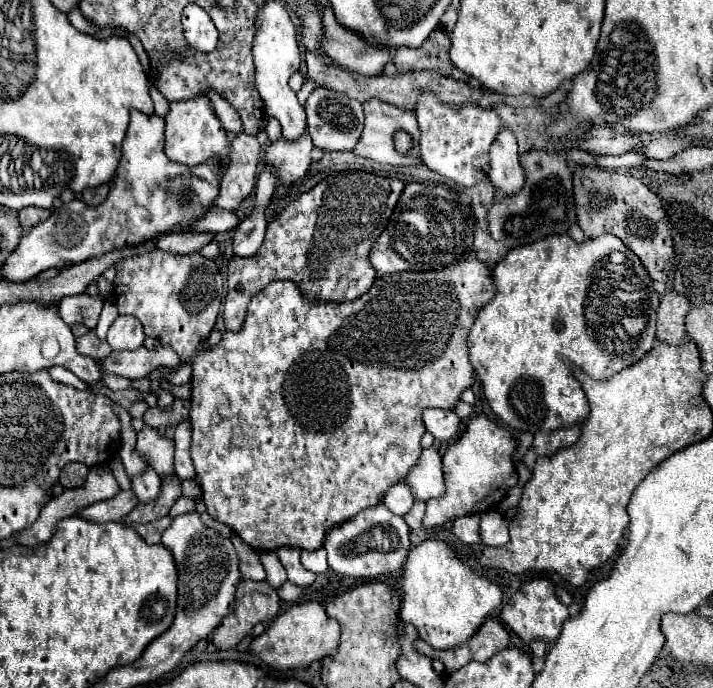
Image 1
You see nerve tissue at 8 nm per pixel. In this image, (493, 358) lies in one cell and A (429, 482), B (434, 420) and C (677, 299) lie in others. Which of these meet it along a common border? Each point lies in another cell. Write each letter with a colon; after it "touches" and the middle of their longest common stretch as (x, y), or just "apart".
A: apart
B: apart
C: touches (656, 319)

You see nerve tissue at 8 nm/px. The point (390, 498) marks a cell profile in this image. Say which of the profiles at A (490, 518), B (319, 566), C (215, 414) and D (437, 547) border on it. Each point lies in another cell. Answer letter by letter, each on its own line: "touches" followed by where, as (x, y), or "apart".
A: apart
B: apart
C: touches (390, 486)
D: apart

